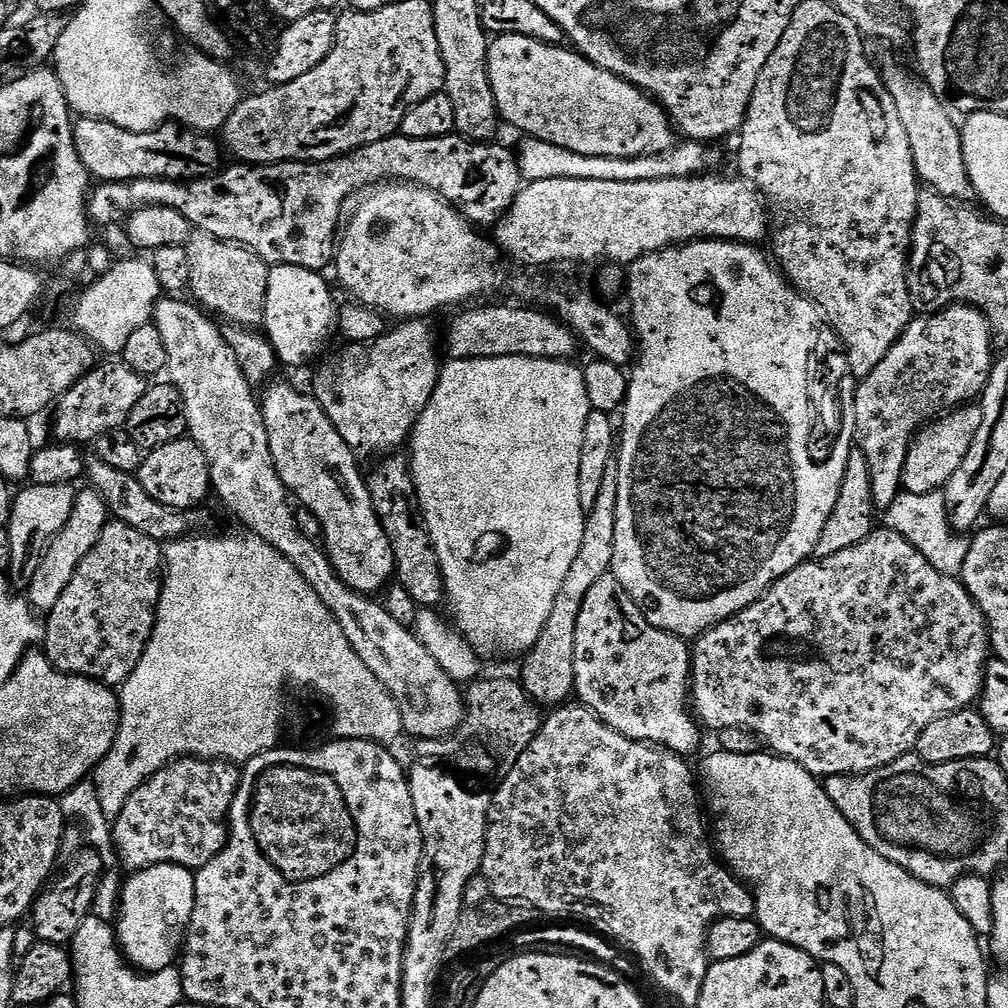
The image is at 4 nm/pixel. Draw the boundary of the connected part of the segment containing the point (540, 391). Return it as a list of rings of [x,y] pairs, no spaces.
[[[507,356],[506,358],[482,358],[481,360],[448,360],[440,369],[440,380],[436,383],[436,388],[432,392],[430,402],[426,410],[418,418],[415,428],[412,429],[410,445],[412,444],[412,477],[416,487],[416,497],[420,503],[420,515],[424,517],[424,525],[428,528],[428,537],[432,539],[434,550],[440,559],[440,577],[444,579],[444,595],[447,607],[452,607],[452,616],[456,619],[456,624],[460,627],[460,632],[468,636],[468,640],[476,648],[501,648],[504,652],[527,653],[538,642],[538,634],[542,634],[542,626],[546,626],[546,618],[550,618],[550,610],[554,610],[554,598],[558,598],[558,589],[562,586],[563,579],[574,563],[574,557],[578,555],[578,546],[582,546],[582,530],[584,529],[584,518],[586,515],[586,504],[578,490],[578,470],[580,469],[580,459],[582,458],[582,430],[586,426],[586,418],[590,407],[588,405],[586,386],[583,384],[583,371],[577,369],[568,360],[539,360],[538,358],[518,358],[517,356]]]

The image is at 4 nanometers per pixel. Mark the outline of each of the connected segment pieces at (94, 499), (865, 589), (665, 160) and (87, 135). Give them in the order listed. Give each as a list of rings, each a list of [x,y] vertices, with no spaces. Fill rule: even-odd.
[[[91,490],[77,491],[74,510],[70,514],[70,518],[64,522],[62,530],[57,536],[49,542],[48,549],[40,557],[39,566],[26,581],[27,603],[37,613],[40,611],[41,614],[47,614],[54,610],[54,606],[58,606],[58,598],[62,598],[62,590],[66,590],[66,586],[70,586],[70,578],[74,578],[78,566],[88,557],[90,550],[94,550],[102,530],[109,523],[110,513],[104,499]]]
[[[873,530],[865,540],[858,542],[858,546],[850,546],[850,550],[842,550],[842,554],[834,554],[821,560],[812,558],[799,564],[777,580],[751,606],[700,633],[692,648],[690,707],[705,729],[744,728],[759,737],[775,755],[798,762],[798,766],[806,769],[811,776],[858,776],[861,772],[878,770],[909,755],[915,749],[918,738],[922,738],[922,730],[926,730],[926,726],[930,726],[934,718],[971,709],[981,699],[984,691],[985,665],[989,659],[988,622],[974,598],[964,589],[963,583],[955,576],[947,576],[934,570],[934,566],[930,566],[930,562],[922,558],[919,550],[908,544],[906,538],[902,538],[897,532]]]
[[[545,140],[523,141],[524,149],[518,152],[520,175],[525,181],[545,180],[546,178],[582,178],[596,179],[598,182],[654,182],[666,178],[686,178],[707,173],[720,160],[719,147],[704,142],[684,142],[675,150],[658,156],[639,156],[638,158],[606,158],[578,154],[562,146],[554,146]]]
[[[80,118],[75,121],[72,137],[74,138],[74,146],[78,150],[78,158],[82,162],[82,166],[86,166],[89,177],[96,182],[107,182],[109,184],[116,184],[119,180],[179,180],[187,182],[190,180],[198,180],[202,176],[213,175],[221,167],[220,152],[222,156],[222,148],[219,143],[212,141],[211,135],[202,132],[193,132],[190,128],[185,128],[175,122],[163,124],[161,128],[155,128],[149,132],[131,132],[130,130],[122,130],[122,126],[114,126],[114,122],[106,122],[105,120],[90,120],[87,118]]]

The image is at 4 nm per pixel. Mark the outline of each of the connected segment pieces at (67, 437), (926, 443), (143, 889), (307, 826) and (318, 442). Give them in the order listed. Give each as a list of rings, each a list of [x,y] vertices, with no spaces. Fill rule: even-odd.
[[[122,362],[97,363],[77,384],[70,386],[67,392],[59,397],[55,439],[77,446],[91,445],[103,432],[125,427],[130,418],[130,410],[134,410],[138,398],[146,394],[149,386],[145,377],[139,376]]]
[[[978,404],[961,405],[946,415],[931,421],[917,433],[908,449],[903,472],[903,489],[910,494],[926,494],[947,484],[961,468],[962,460],[970,450],[979,427],[982,426],[982,410]]]
[[[155,864],[149,868],[141,868],[133,871],[129,876],[132,877],[125,882],[124,893],[120,896],[120,921],[115,921],[114,924],[116,938],[119,941],[119,949],[122,951],[123,957],[127,963],[141,973],[155,973],[173,967],[173,965],[177,963],[178,957],[181,955],[184,938],[188,934],[188,923],[194,914],[194,902],[196,901],[196,877],[193,869],[183,868],[177,864]]]
[[[263,769],[248,810],[248,825],[260,852],[292,883],[328,876],[348,860],[356,846],[353,816],[338,784],[329,775],[308,769]],[[287,790],[278,806],[280,794]]]
[[[272,384],[265,390],[264,396],[260,400],[260,413],[264,419],[266,428],[266,438],[270,444],[270,454],[274,458],[274,466],[278,470],[278,474],[282,478],[282,482],[288,492],[293,497],[300,499],[299,503],[303,507],[310,510],[310,514],[314,514],[314,518],[318,518],[320,523],[320,531],[322,533],[322,547],[328,554],[328,560],[332,563],[332,569],[338,574],[338,578],[342,578],[342,582],[346,582],[346,586],[350,586],[355,592],[363,592],[365,594],[376,594],[379,588],[384,588],[396,575],[396,559],[394,558],[394,550],[390,538],[386,538],[386,530],[382,530],[382,522],[378,518],[378,514],[372,505],[372,495],[368,489],[368,482],[365,473],[360,473],[361,461],[355,452],[350,450],[350,446],[346,446],[346,442],[342,442],[342,434],[338,434],[338,430],[330,422],[330,418],[326,418],[326,414],[322,410],[322,406],[311,395],[303,396],[296,388],[291,388],[288,384]]]

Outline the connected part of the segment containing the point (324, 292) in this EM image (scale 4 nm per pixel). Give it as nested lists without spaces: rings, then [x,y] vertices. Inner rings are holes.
[[[289,264],[273,265],[267,276],[266,306],[264,307],[264,334],[272,344],[277,359],[284,365],[300,366],[318,355],[325,346],[336,324],[336,307],[327,282],[319,271]]]

